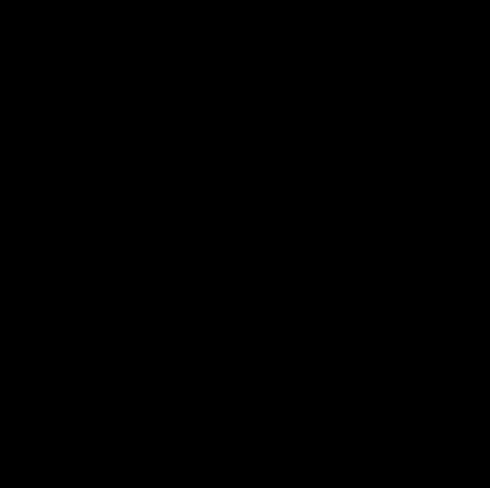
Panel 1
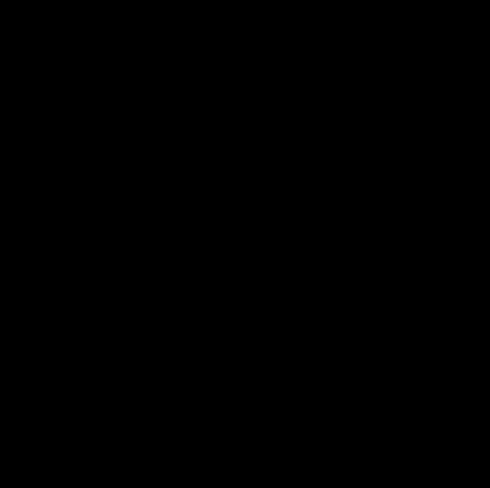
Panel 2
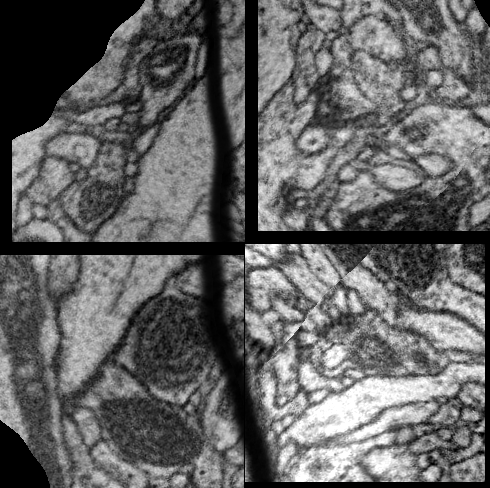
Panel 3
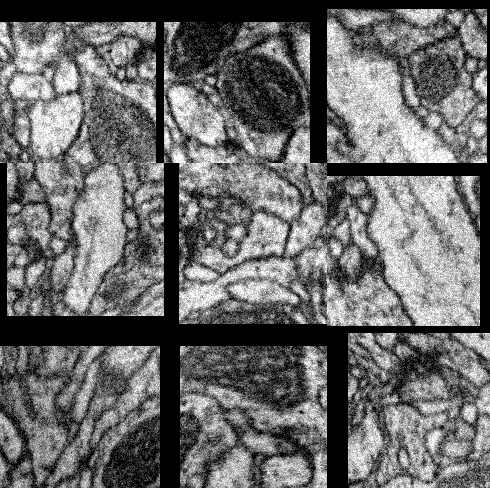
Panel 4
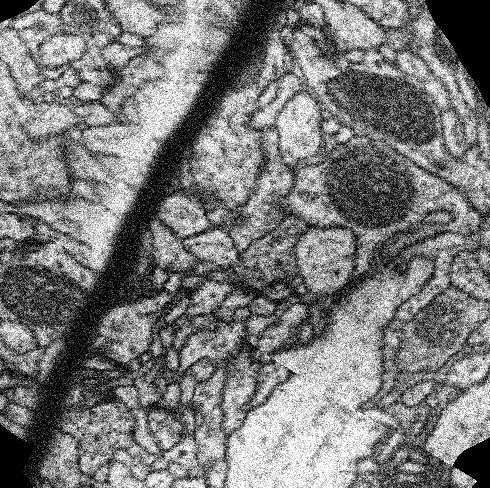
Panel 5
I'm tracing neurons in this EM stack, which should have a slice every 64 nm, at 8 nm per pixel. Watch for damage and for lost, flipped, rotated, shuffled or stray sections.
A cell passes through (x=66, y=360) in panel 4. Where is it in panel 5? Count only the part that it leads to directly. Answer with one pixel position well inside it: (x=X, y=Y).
(x=83, y=164)

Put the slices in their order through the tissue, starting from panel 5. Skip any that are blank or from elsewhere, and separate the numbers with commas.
5, 4, 3

